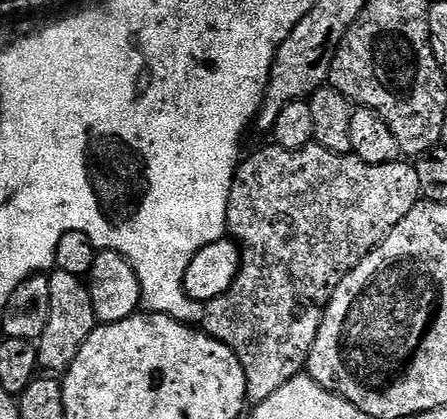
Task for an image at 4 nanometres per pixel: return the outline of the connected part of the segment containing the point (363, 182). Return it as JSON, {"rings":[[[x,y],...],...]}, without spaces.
{"rings":[[[267,144],[263,150],[258,150],[255,154],[248,155],[247,158],[245,155],[239,161],[238,168],[234,171],[234,183],[228,196],[226,229],[229,237],[238,243],[242,251],[242,263],[232,288],[228,288],[228,292],[216,296],[216,300],[205,303],[200,326],[216,340],[220,340],[225,346],[232,348],[232,352],[236,352],[236,356],[244,368],[246,396],[251,403],[263,402],[268,396],[272,396],[272,392],[284,388],[284,384],[288,384],[288,380],[292,380],[297,374],[306,370],[306,358],[310,355],[312,344],[316,344],[316,332],[320,328],[322,317],[330,303],[330,297],[336,292],[340,280],[344,280],[344,276],[348,276],[348,272],[352,272],[352,268],[356,268],[356,264],[363,262],[385,240],[388,232],[392,232],[392,228],[396,228],[396,224],[400,224],[400,220],[404,220],[404,216],[408,216],[408,212],[412,212],[412,208],[418,205],[422,192],[417,168],[414,164],[406,162],[409,161],[368,164],[352,152],[337,154],[317,144],[311,144],[299,150],[285,150],[279,146]]]}

